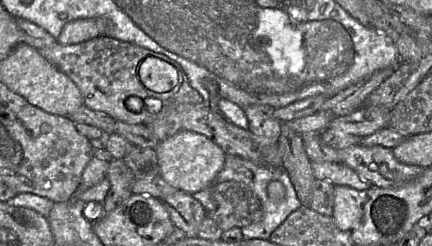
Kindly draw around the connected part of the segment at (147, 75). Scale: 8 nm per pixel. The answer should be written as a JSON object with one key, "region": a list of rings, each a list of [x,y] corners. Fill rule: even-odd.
{"region":[[[148,57],[141,64],[138,73],[144,87],[163,93],[172,90],[180,82],[181,70],[181,66],[175,61]]]}

